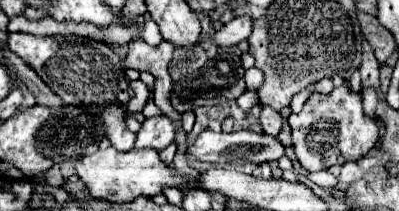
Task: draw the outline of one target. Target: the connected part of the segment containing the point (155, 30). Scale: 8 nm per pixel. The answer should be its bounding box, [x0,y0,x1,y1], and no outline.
[141,19,163,46]

